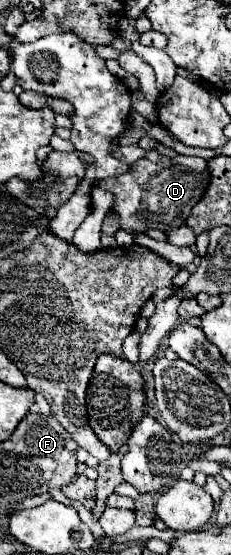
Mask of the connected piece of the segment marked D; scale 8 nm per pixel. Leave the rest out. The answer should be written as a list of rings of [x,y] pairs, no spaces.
[[[177,155],[173,159],[163,157],[159,163],[139,159],[137,163],[131,165],[127,173],[103,179],[95,185],[115,195],[113,209],[121,217],[121,229],[127,229],[131,233],[145,229],[169,231],[183,225],[191,209],[205,195],[205,189],[209,185],[209,171],[207,161],[199,157],[183,157],[183,155]]]

